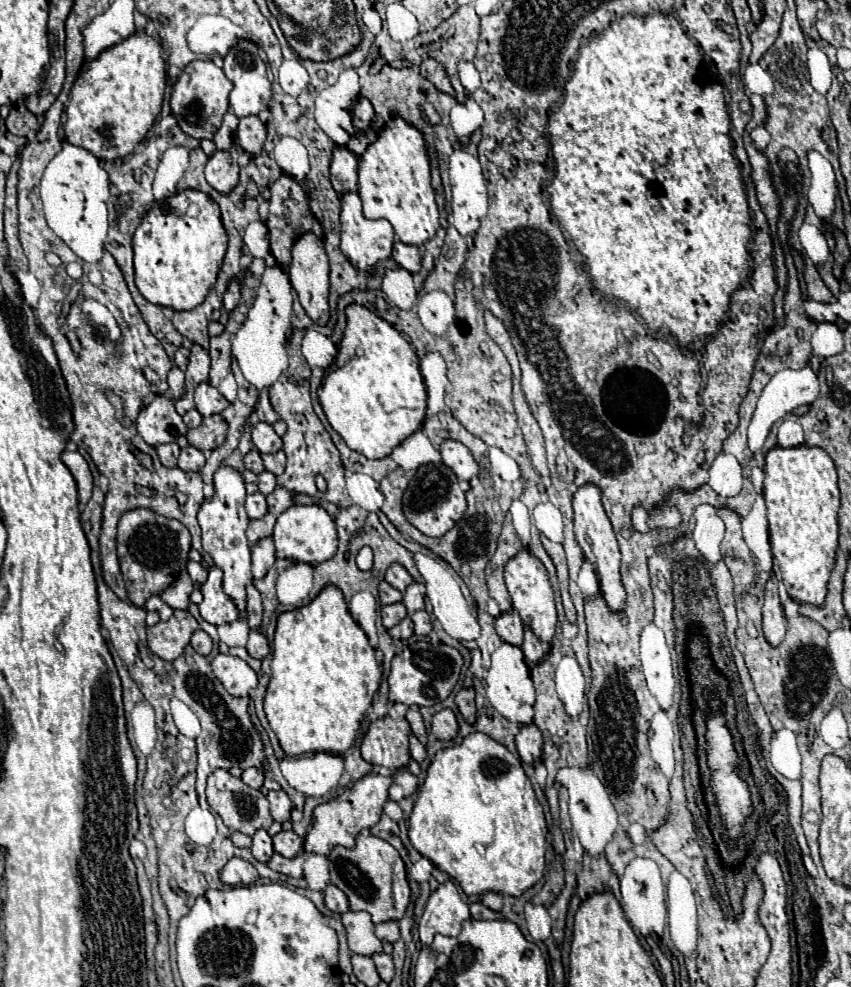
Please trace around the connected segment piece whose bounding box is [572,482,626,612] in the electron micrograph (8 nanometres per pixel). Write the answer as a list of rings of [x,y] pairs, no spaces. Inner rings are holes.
[[[582,484],[574,498],[572,498],[572,508],[574,508],[574,534],[576,540],[584,552],[584,556],[592,562],[598,580],[600,580],[600,590],[604,592],[604,600],[606,604],[614,610],[620,612],[626,606],[626,592],[624,586],[620,582],[620,550],[618,550],[618,542],[616,542],[616,534],[612,530],[612,524],[604,512],[602,506],[602,492],[598,488],[598,484]]]

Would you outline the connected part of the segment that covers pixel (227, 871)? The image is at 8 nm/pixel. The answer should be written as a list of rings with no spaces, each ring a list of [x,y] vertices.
[[[232,858],[220,872],[220,880],[226,886],[238,886],[238,884],[254,884],[258,878],[256,868],[242,860],[242,858]]]

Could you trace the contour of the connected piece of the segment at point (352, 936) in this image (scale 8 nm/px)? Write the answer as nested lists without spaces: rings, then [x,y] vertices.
[[[344,912],[342,924],[346,926],[348,934],[348,948],[354,954],[364,954],[372,956],[376,952],[382,952],[382,942],[374,934],[374,924],[368,916],[368,912]]]

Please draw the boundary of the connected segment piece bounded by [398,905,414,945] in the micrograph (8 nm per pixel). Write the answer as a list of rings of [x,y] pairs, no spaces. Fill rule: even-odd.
[[[412,905],[412,916],[403,916],[401,920],[399,920],[399,930],[400,930],[400,935],[401,938],[404,940],[404,942],[408,945],[413,939],[411,935],[411,929],[414,923],[413,919],[413,905]]]

